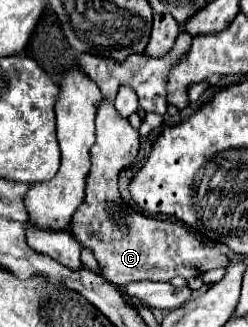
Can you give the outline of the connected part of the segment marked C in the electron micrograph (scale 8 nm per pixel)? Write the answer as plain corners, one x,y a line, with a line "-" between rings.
102,101
96,115
96,143
90,149
90,173
86,179
86,197
74,215
72,235
82,249
90,249
100,265
98,275
114,287
128,281
170,281
180,275
184,279
198,277
210,269
226,267
228,257
214,245
202,243
188,229
178,223
150,219
130,209
118,191
118,177
128,169
140,151
140,135
128,123
118,117
110,101

